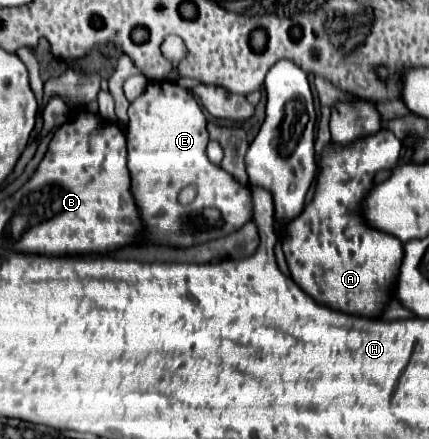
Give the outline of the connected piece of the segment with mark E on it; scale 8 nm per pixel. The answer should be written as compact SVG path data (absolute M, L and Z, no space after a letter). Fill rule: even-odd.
M169 80L149 82L145 92L131 102L129 106L129 134L127 134L127 166L131 172L131 190L135 194L135 202L141 210L141 218L145 222L145 242L161 244L171 248L189 248L197 244L205 244L227 236L239 230L245 222L253 220L253 204L251 204L251 188L239 184L231 174L227 174L221 166L213 166L205 154L209 134L205 128L207 120L197 104L197 100L179 84ZM185 186L197 186L197 198L191 204L179 204L179 192Z

